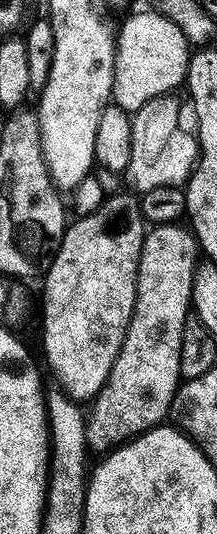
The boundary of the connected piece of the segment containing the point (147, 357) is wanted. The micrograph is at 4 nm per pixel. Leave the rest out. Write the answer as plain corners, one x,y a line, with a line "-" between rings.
177,222
158,224
145,231
142,254
138,262
136,301
130,318
130,326
126,330
120,353
118,358
114,358
114,366
102,390
91,401
92,412
90,408
86,416
88,422
86,438
88,447
93,453
104,454
111,449
119,448
132,437
141,436
151,428
163,425
169,419
172,403
176,397
176,389
182,383
180,374
182,330
192,312
194,276
201,260
200,243
196,241
196,235
192,233
191,227

